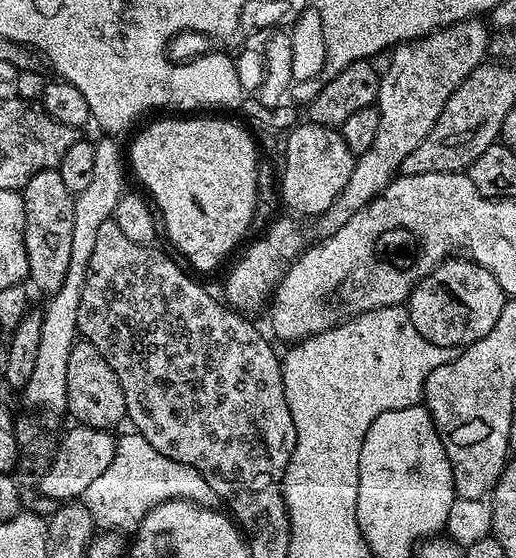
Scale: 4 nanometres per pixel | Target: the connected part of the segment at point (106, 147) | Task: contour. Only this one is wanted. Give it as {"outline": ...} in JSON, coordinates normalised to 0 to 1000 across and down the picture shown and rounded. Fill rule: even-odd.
{"outline":[[[202,242],[196,253],[182,258],[182,314],[167,342],[145,348],[143,364],[143,416],[140,441],[136,441],[136,478],[128,486],[128,500],[120,514],[109,525],[91,534],[93,548],[81,554],[85,570],[81,572],[81,608],[74,608],[74,643],[66,643],[66,665],[58,670],[58,686],[43,701],[47,719],[56,726],[56,735],[87,733],[93,740],[124,740],[132,729],[132,710],[128,708],[128,643],[136,643],[136,629],[151,609],[151,550],[159,543],[159,514],[167,507],[167,486],[174,478],[174,457],[182,457],[182,441],[190,428],[190,412],[198,409],[198,400],[219,394],[229,357],[244,342],[240,332],[240,303],[244,310],[244,289],[233,283],[233,260],[223,244]]]}

